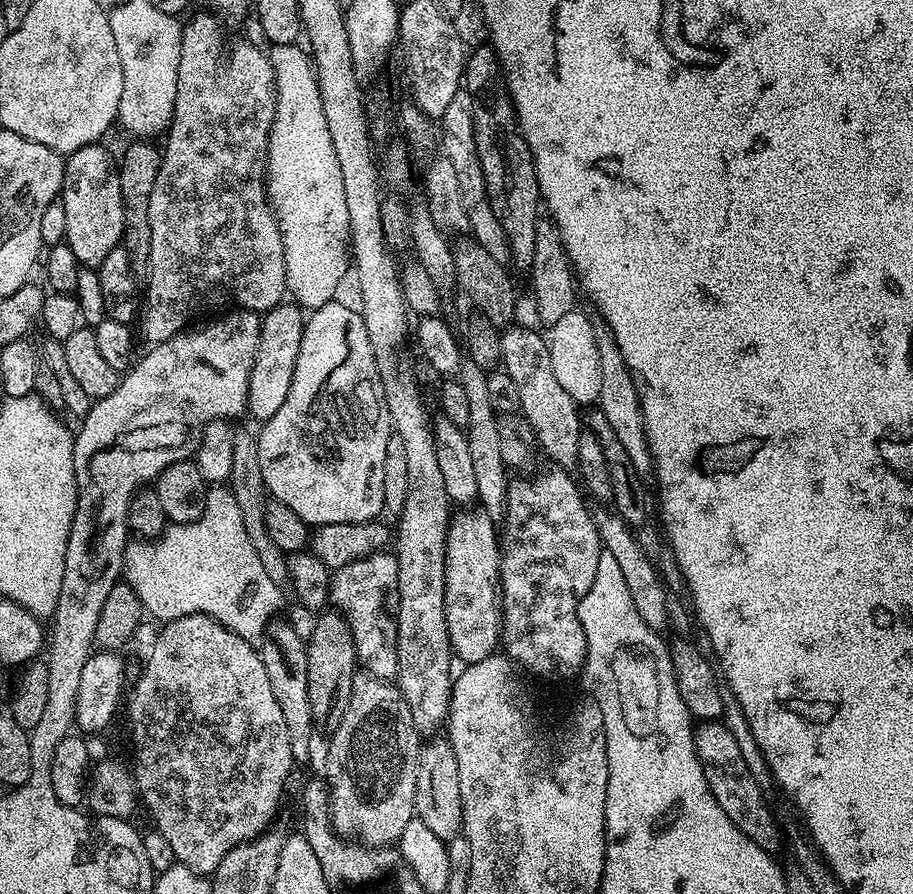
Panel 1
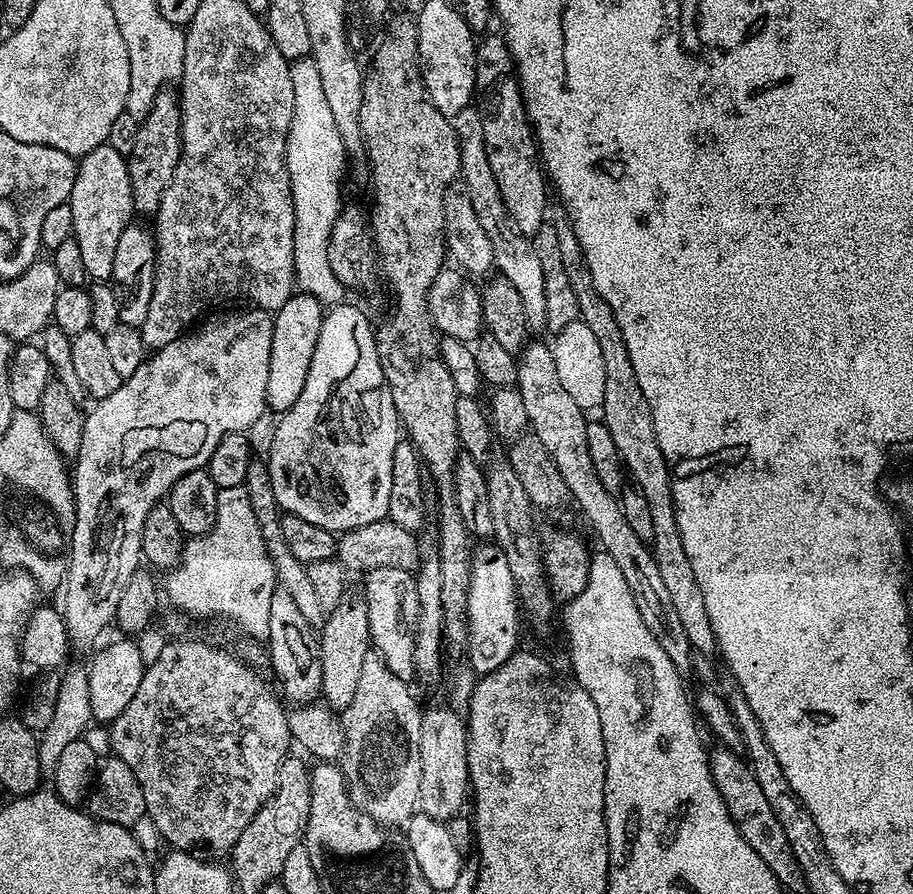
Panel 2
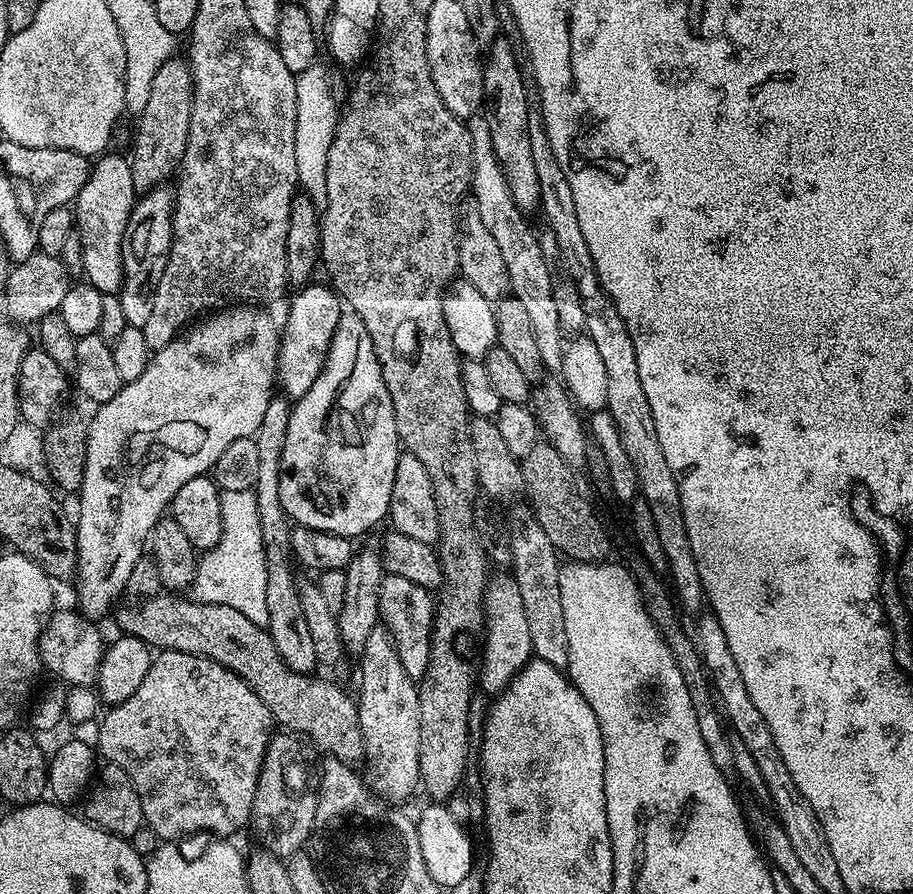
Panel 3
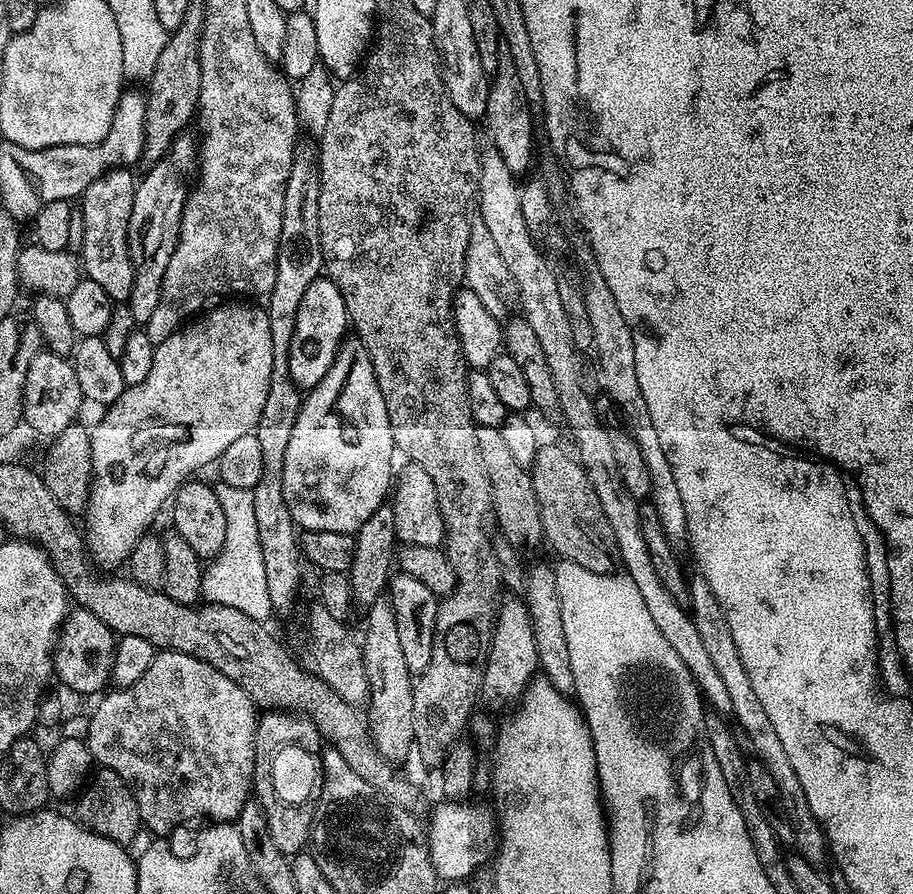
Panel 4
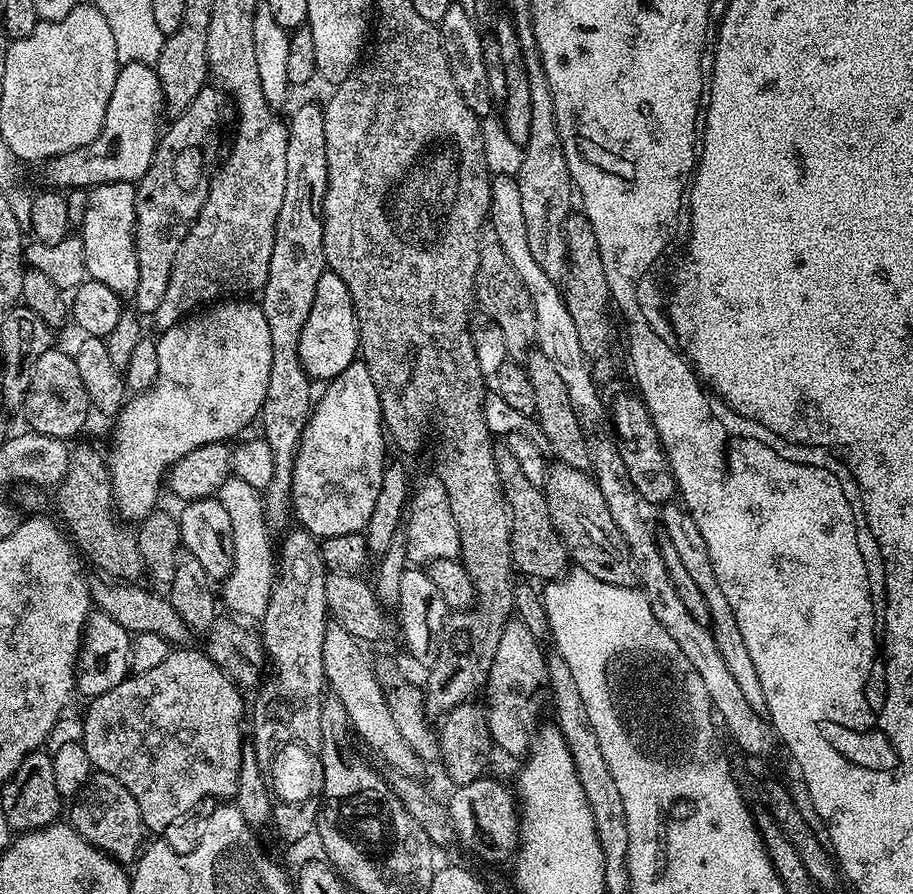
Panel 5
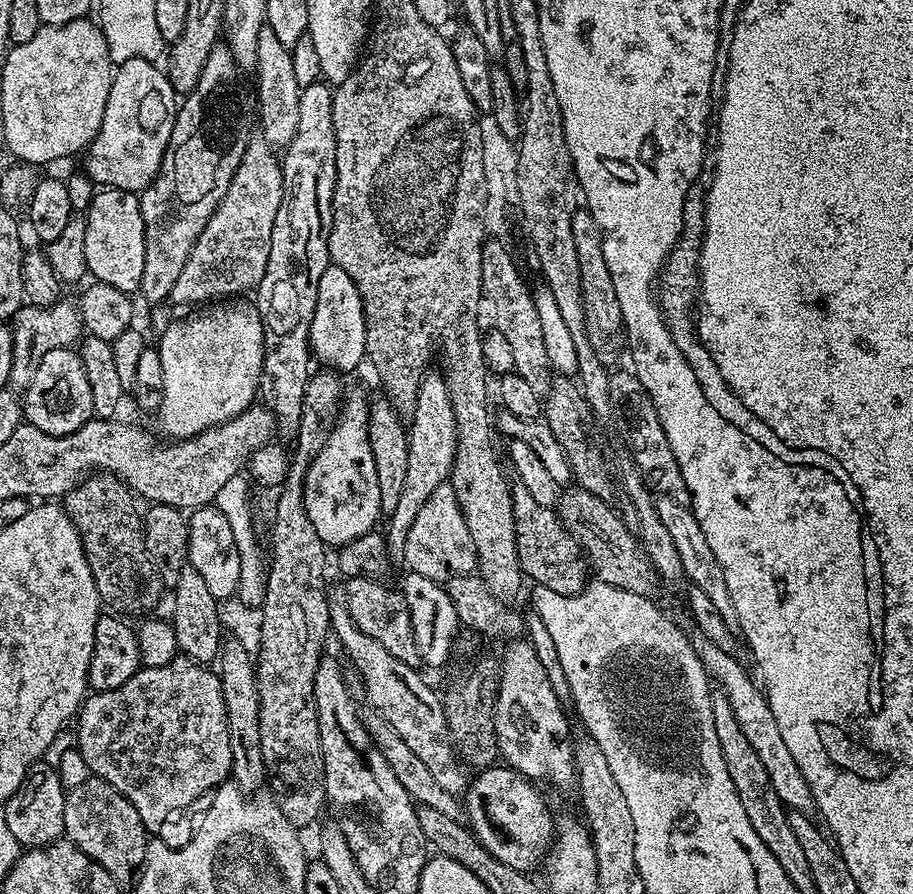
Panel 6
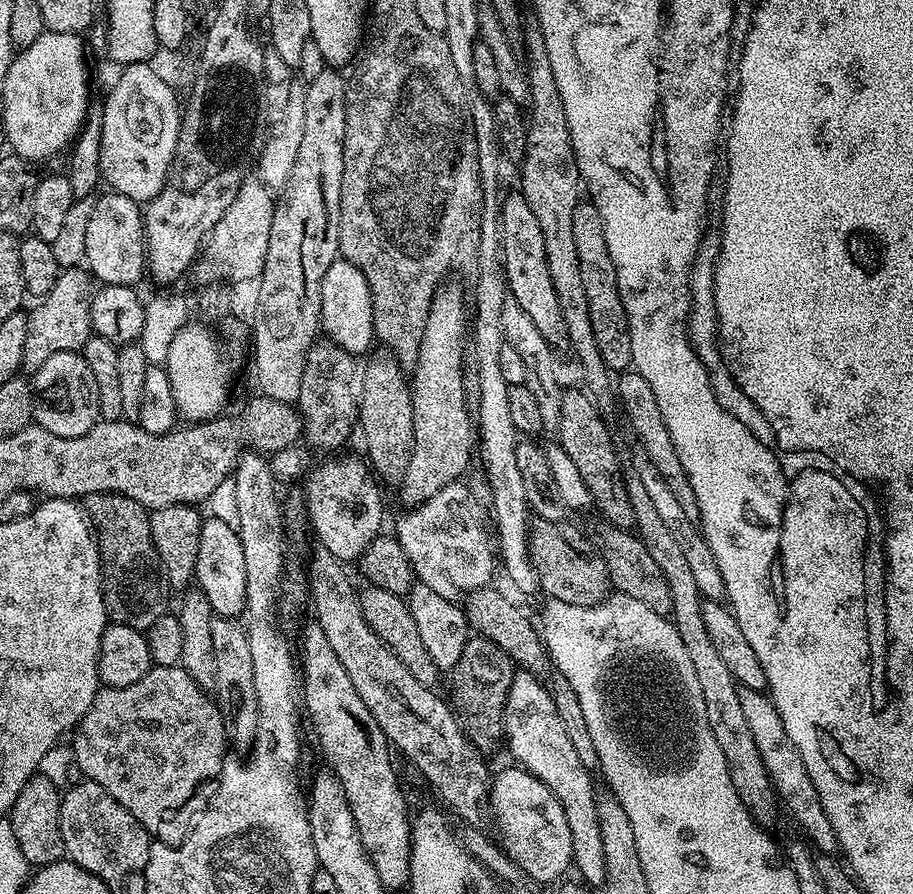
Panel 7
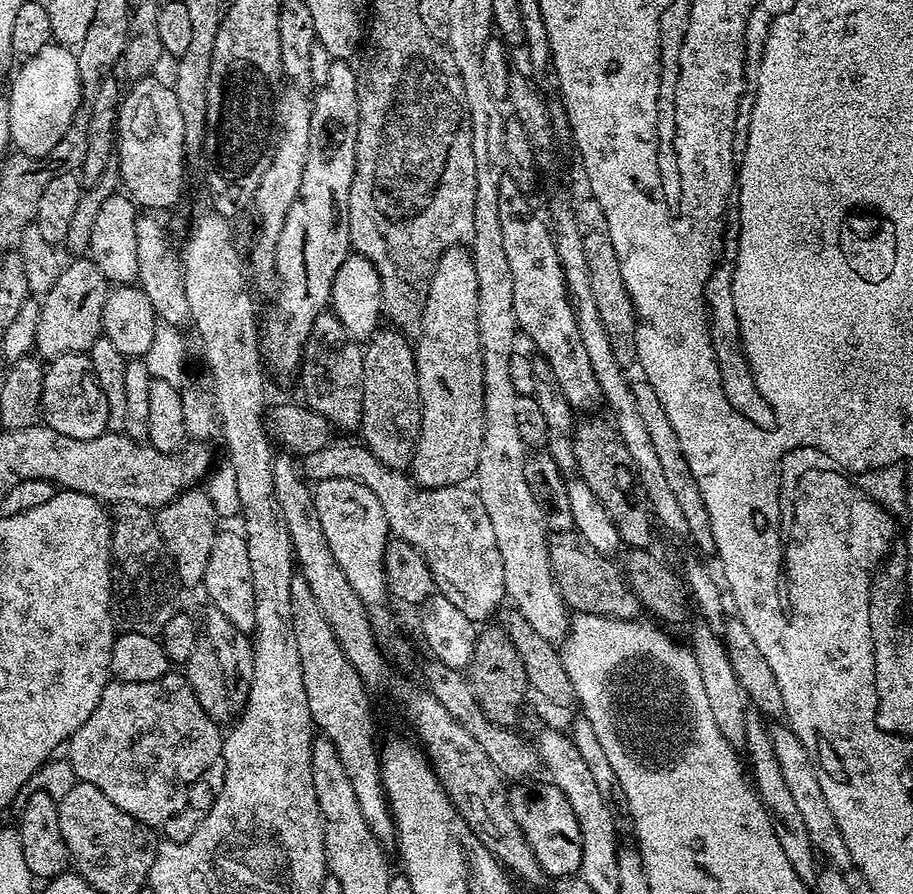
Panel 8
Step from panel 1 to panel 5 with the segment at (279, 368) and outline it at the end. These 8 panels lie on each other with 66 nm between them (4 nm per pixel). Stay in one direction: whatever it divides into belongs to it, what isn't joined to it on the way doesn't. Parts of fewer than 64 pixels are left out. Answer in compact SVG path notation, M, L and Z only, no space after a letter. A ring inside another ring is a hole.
M326 270L318 278L314 302L310 306L310 314L306 318L306 326L302 326L302 338L298 342L302 366L313 381L327 382L354 363L359 347L360 330L356 323L350 290L346 282L338 278L338 274Z

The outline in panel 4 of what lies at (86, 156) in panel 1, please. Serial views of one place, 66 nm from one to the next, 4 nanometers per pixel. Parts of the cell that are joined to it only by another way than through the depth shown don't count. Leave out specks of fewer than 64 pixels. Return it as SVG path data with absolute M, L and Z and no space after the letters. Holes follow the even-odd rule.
M113 168L111 172L104 172L94 182L90 182L90 186L84 191L82 199L78 204L78 215L82 218L84 223L84 246L82 249L82 272L85 277L94 282L98 282L98 286L102 286L102 290L106 290L113 302L127 302L130 298L130 290L134 286L134 266L132 265L132 259L130 258L130 250L128 249L128 227L130 226L130 210L134 210L134 194L136 193L136 186L138 183L137 177L131 176L131 171L128 168Z

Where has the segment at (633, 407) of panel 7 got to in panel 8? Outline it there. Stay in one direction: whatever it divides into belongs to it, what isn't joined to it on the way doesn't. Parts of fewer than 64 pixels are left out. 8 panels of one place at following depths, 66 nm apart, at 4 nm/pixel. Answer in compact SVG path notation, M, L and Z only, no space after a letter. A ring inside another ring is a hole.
M646 382L639 383L632 384L634 406L638 406L638 415L641 416L646 431L650 434L650 443L654 446L654 451L658 453L658 462L662 465L662 474L666 477L666 483L670 485L670 491L674 493L678 506L682 506L682 515L686 518L688 527L687 537L696 546L697 553L715 553L710 514L706 510L706 502L702 502L702 490L698 490L698 482L694 482L690 462L686 462L686 454L682 454L682 442L678 442L678 434L674 434L674 426L670 423L670 418L666 418L666 410L662 410L662 402L658 402L658 394L654 394L654 386Z

